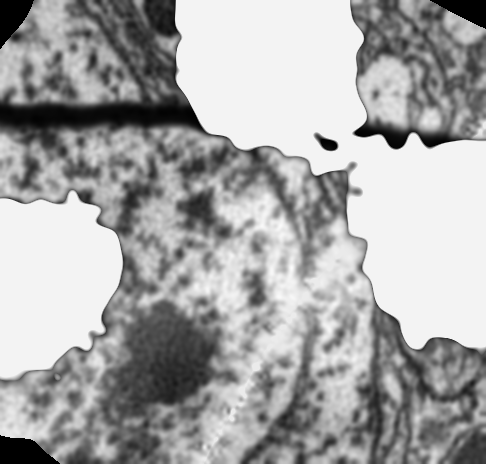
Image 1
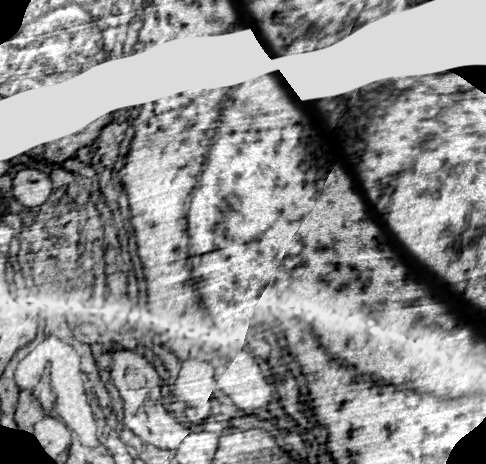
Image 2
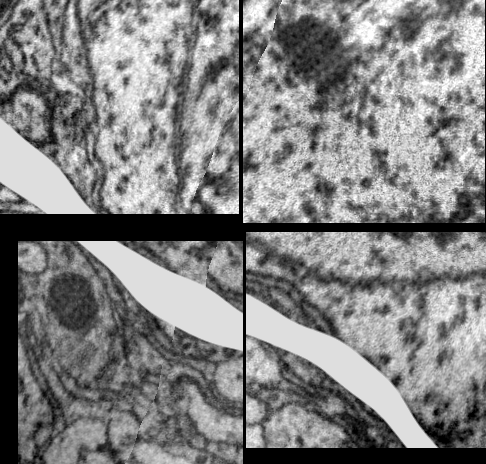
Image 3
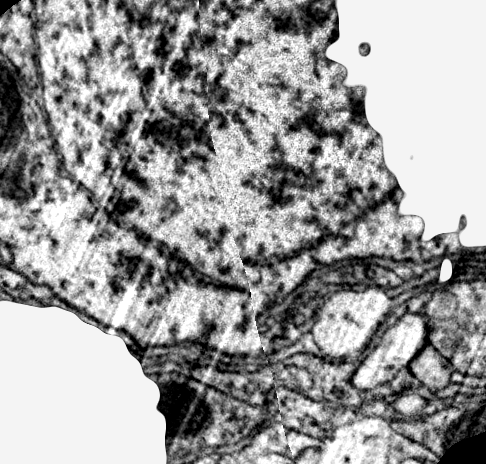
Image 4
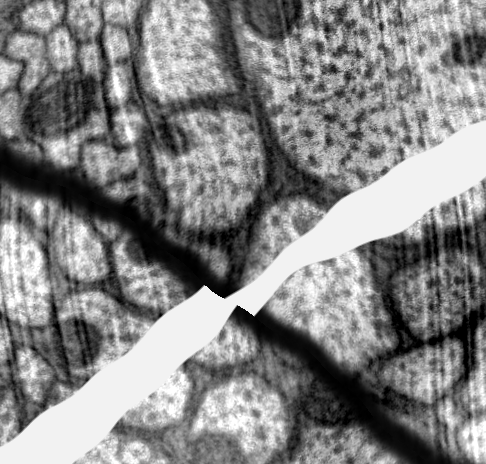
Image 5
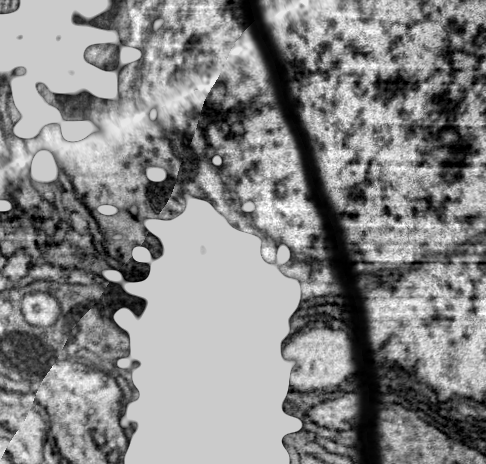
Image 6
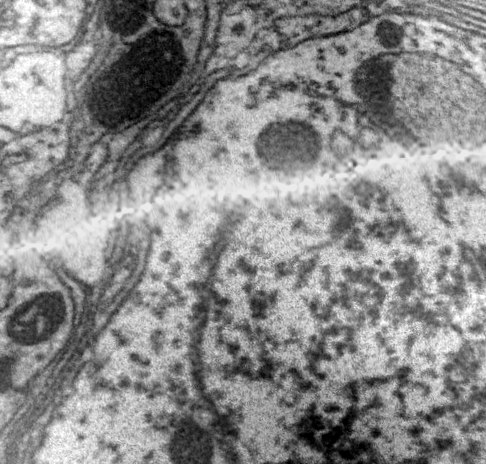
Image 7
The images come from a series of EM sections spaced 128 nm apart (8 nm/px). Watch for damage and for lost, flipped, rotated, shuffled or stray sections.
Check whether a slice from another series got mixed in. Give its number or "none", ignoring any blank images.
5

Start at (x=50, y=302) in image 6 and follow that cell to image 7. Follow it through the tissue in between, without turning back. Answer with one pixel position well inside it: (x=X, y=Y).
(x=170, y=10)

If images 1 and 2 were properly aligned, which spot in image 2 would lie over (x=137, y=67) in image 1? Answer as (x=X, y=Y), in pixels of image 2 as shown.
(x=333, y=448)

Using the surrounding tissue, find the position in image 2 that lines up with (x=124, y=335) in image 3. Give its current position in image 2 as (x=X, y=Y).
(x=102, y=283)

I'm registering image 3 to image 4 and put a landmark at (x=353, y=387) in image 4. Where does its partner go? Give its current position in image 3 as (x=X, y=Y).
(x=200, y=429)

